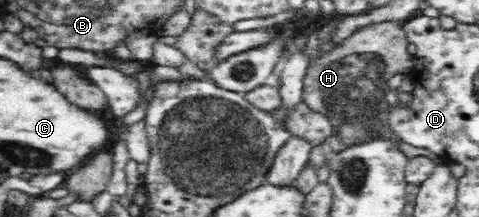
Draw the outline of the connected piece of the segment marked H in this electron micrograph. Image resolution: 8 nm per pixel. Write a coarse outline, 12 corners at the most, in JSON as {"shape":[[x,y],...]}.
{"shape":[[365,25],[308,66],[303,102],[346,147],[381,139],[437,160],[389,124],[409,72],[404,28]]}

